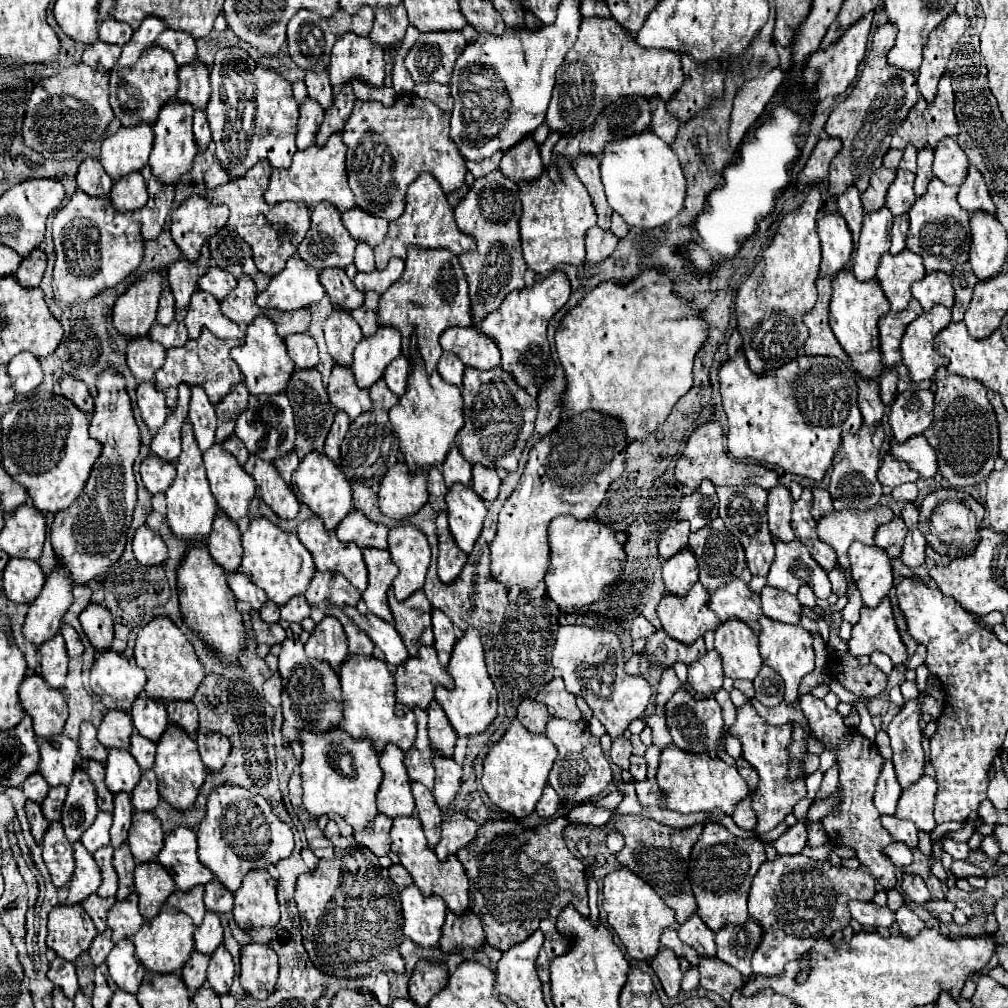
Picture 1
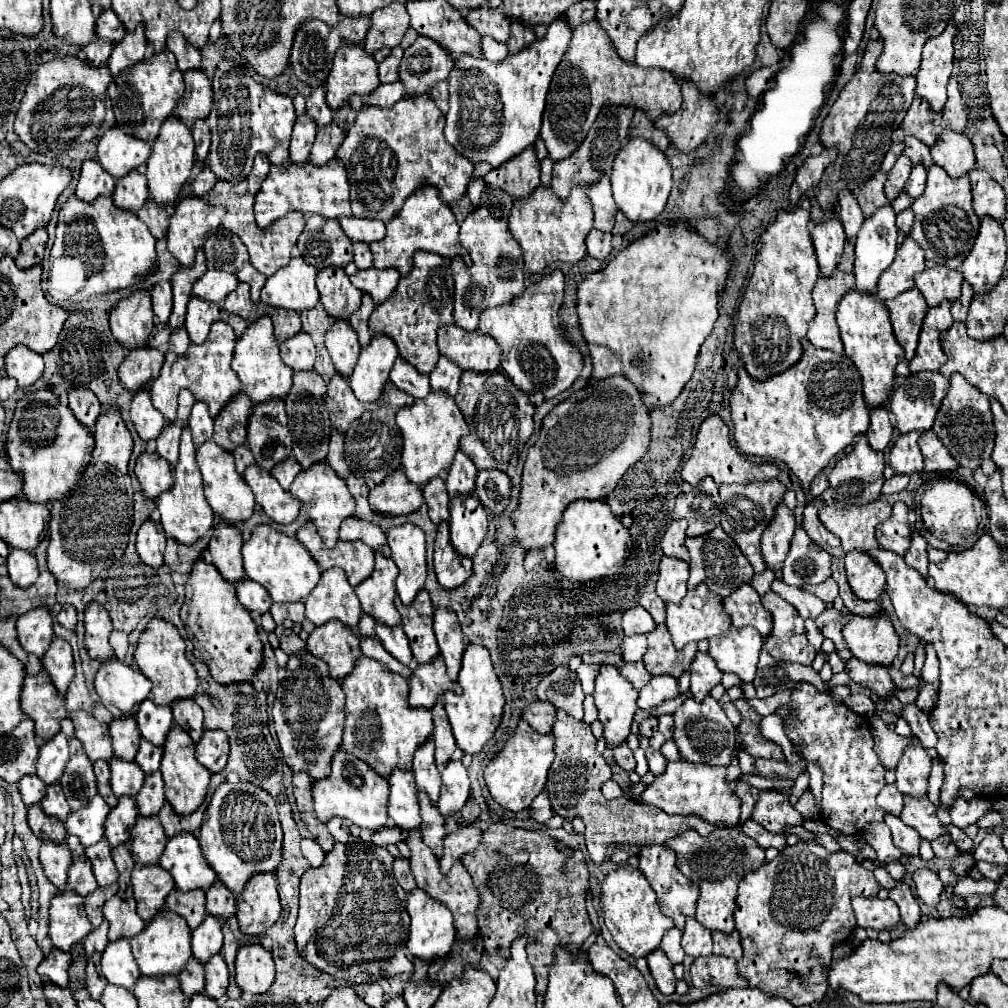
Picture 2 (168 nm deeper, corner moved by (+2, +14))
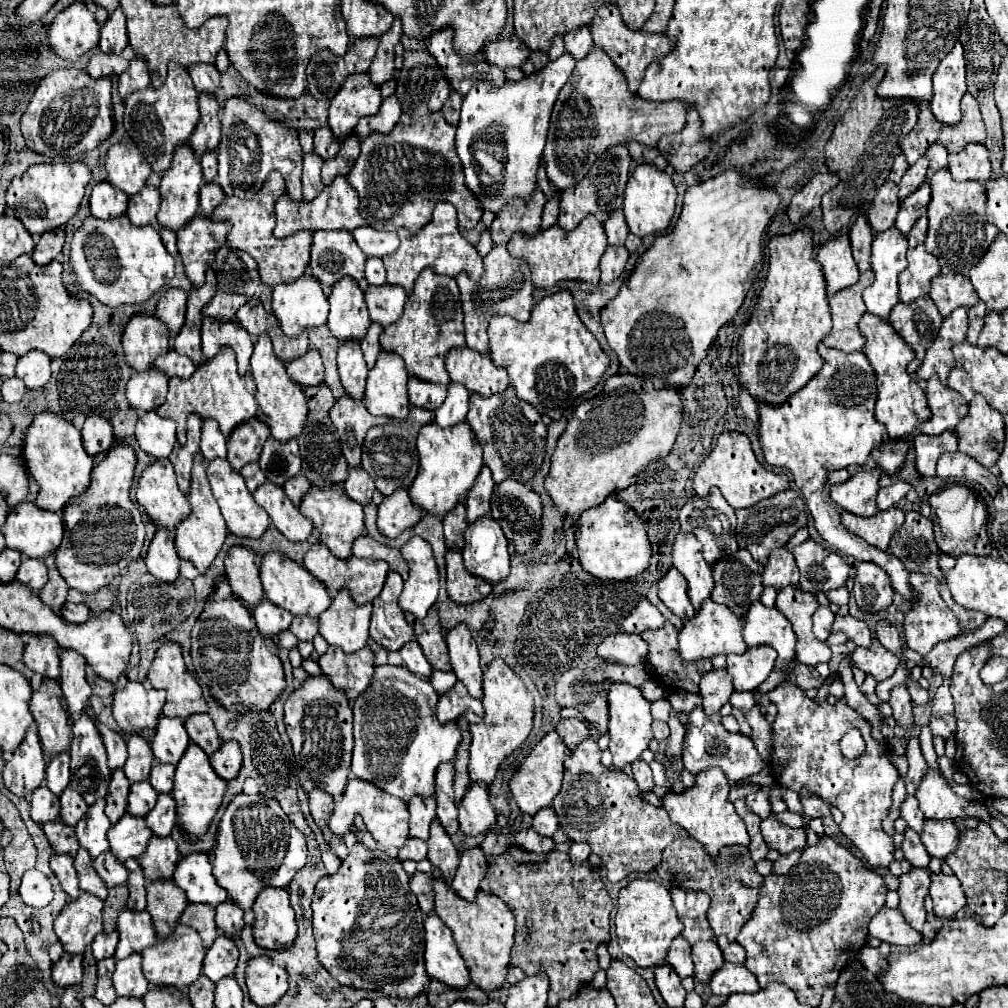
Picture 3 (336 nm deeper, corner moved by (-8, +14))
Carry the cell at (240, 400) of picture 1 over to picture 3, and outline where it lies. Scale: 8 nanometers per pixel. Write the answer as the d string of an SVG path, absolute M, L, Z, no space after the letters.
M257 419L239 425L227 439L227 461L231 463L231 467L239 471L249 463L259 461L267 437L269 429L265 429L265 425L261 425Z

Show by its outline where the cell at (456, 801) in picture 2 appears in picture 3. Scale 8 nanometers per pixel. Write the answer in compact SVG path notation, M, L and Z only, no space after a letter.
M469 785L467 795L457 803L459 823L465 835L481 835L497 825L495 809L489 803L489 793L483 785Z

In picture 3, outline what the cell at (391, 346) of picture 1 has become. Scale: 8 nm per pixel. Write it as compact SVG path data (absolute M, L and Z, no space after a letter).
M381 353L377 365L369 371L365 389L365 407L371 415L385 415L389 419L407 419L407 373L405 365L389 353Z

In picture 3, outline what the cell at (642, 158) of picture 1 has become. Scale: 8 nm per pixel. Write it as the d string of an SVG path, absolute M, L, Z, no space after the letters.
M653 165L633 167L625 187L625 201L623 201L623 215L629 233L637 237L663 233L671 225L671 219L675 215L675 199L677 199L677 191L673 179L665 171L657 171Z

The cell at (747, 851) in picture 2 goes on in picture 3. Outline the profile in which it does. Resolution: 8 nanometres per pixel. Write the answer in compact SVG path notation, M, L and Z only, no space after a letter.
M677 839L663 851L663 861L657 869L659 877L671 887L677 885L689 891L703 891L709 895L709 923L715 935L725 935L729 941L735 941L741 927L751 919L753 909L759 901L759 885L763 877L755 871L755 863L749 857L749 849L721 849L717 861L705 857L705 849L693 839Z

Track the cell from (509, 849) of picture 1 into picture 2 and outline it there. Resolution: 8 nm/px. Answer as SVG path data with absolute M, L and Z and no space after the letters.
M497 821L485 831L481 845L473 853L463 855L461 861L481 897L477 921L483 947L489 953L507 957L511 941L527 933L531 965L537 977L537 995L543 995L555 945L567 945L575 951L593 933L585 909L585 893L589 889L585 855L579 849L573 855L565 855L557 847L557 839L541 829L521 829Z

